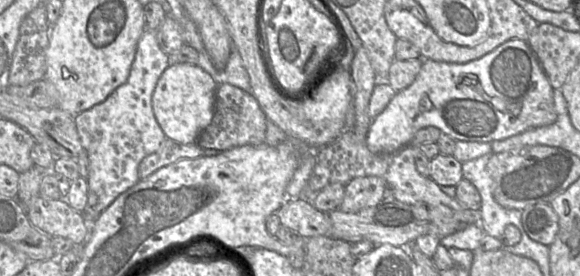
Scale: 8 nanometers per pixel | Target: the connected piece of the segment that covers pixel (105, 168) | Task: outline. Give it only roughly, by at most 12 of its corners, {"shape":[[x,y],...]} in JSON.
{"shape":[[155,31],[126,82],[74,117],[94,221],[167,139],[152,95],[168,67]]}

